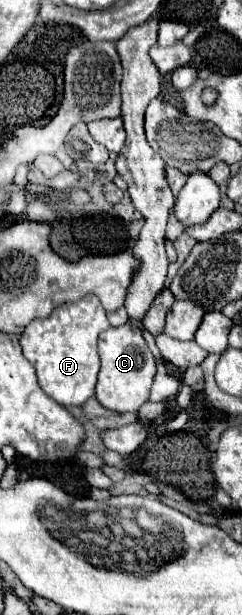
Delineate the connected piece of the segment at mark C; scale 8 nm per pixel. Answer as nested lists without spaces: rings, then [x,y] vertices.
[[[124,323],[120,327],[110,327],[100,333],[98,353],[102,361],[96,383],[98,401],[110,411],[120,411],[120,413],[138,411],[148,401],[152,377],[156,373],[154,357],[142,339],[142,333],[130,323]]]

